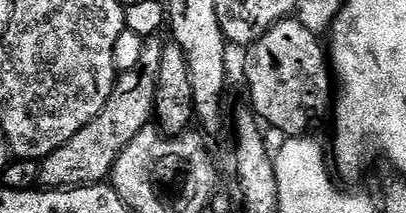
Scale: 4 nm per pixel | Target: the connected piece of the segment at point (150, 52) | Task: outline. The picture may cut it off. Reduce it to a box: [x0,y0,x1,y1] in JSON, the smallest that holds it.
[40,38,163,189]

